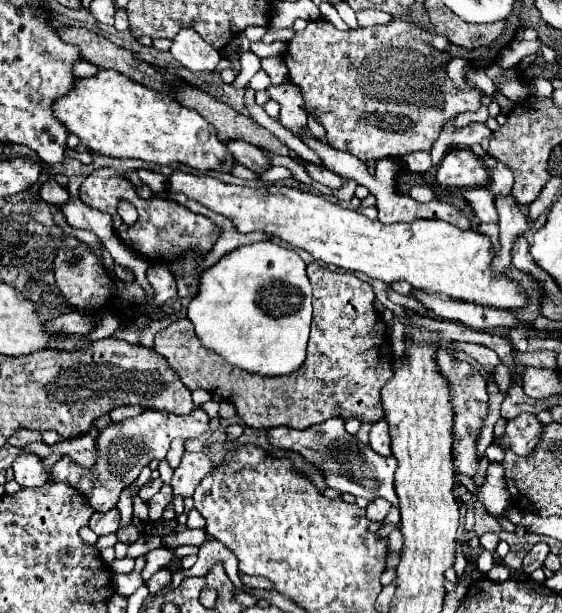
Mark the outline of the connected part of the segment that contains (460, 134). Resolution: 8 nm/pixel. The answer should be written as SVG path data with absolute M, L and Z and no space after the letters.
M451 118L449 124L445 124L445 130L441 130L437 142L433 144L433 164L437 166L451 148L471 148L473 144L481 144L481 140L489 138L489 134L491 130L485 124L469 124L463 128L455 128L455 118Z

